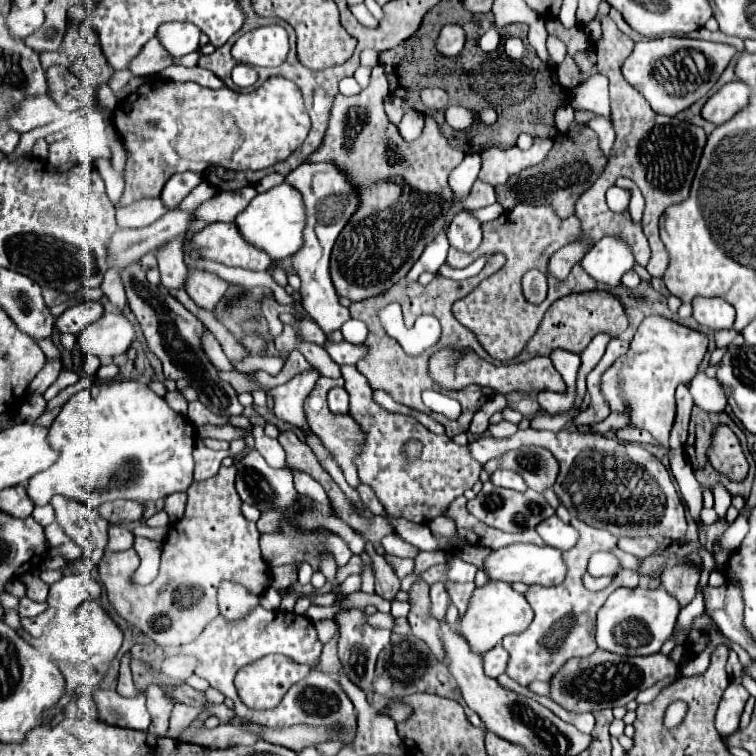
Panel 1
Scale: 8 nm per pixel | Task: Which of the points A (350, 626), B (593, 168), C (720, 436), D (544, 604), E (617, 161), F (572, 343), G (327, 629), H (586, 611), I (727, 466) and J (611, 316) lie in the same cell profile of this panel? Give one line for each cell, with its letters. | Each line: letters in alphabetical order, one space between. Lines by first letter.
A
B
C I
D H
E
F J
G

